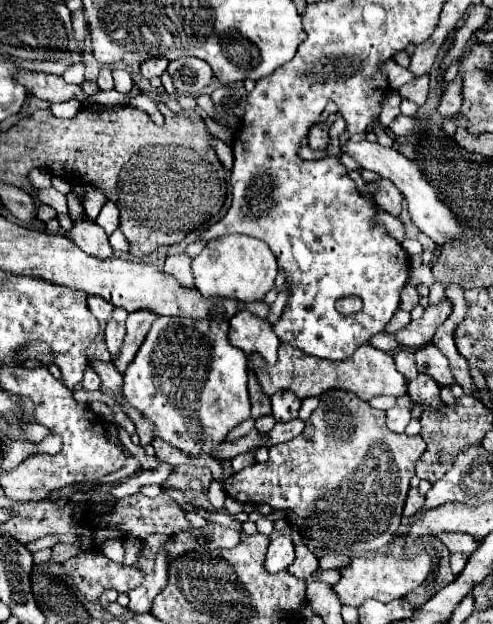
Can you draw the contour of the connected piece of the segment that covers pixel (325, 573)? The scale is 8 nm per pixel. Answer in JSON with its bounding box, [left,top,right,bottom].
[313,568,341,586]

